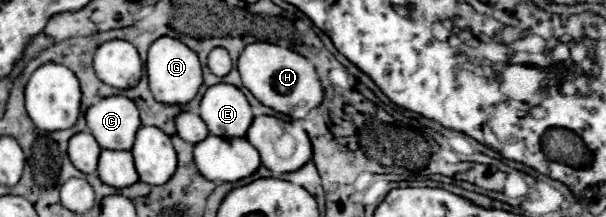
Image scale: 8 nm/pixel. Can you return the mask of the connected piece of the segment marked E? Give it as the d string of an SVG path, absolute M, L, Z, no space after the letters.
M216 84L210 86L200 102L200 118L206 122L210 134L214 136L222 136L222 138L244 138L254 116L252 116L252 108L246 100L246 96L232 84Z

